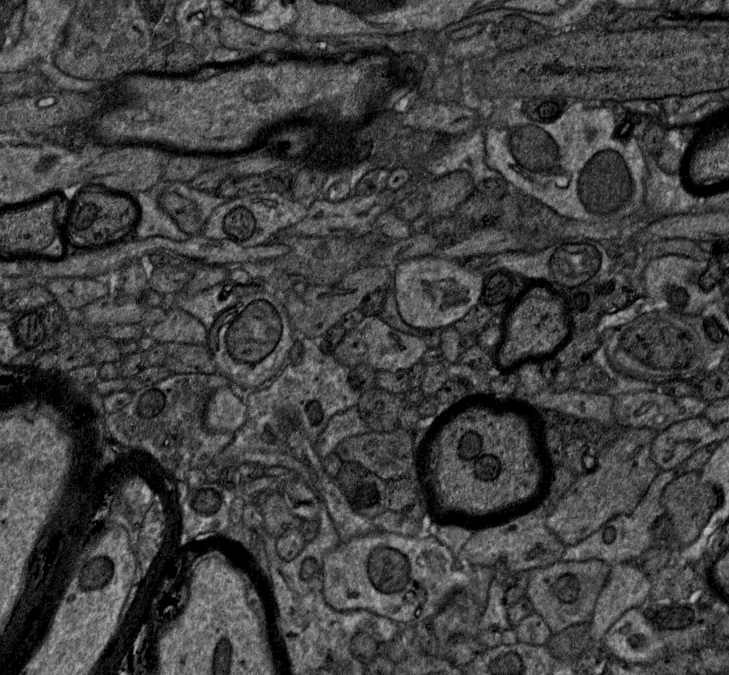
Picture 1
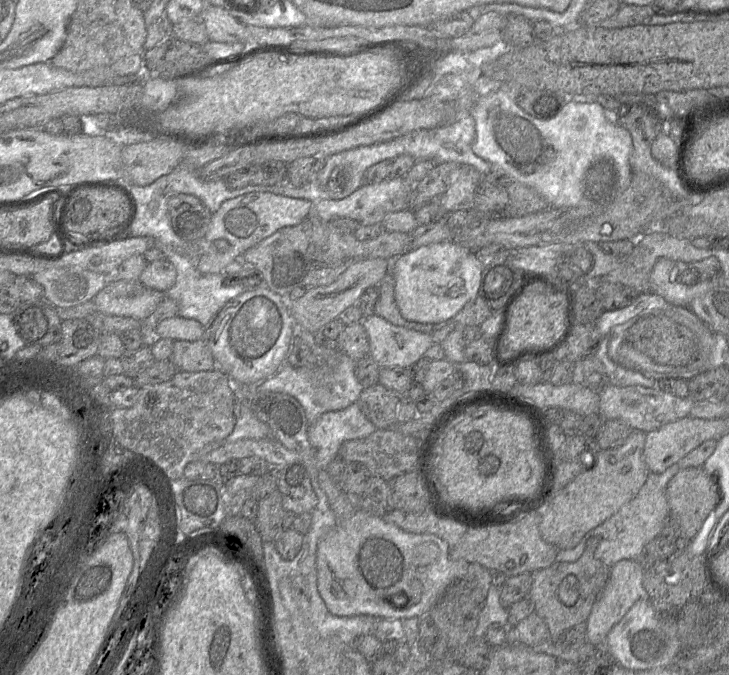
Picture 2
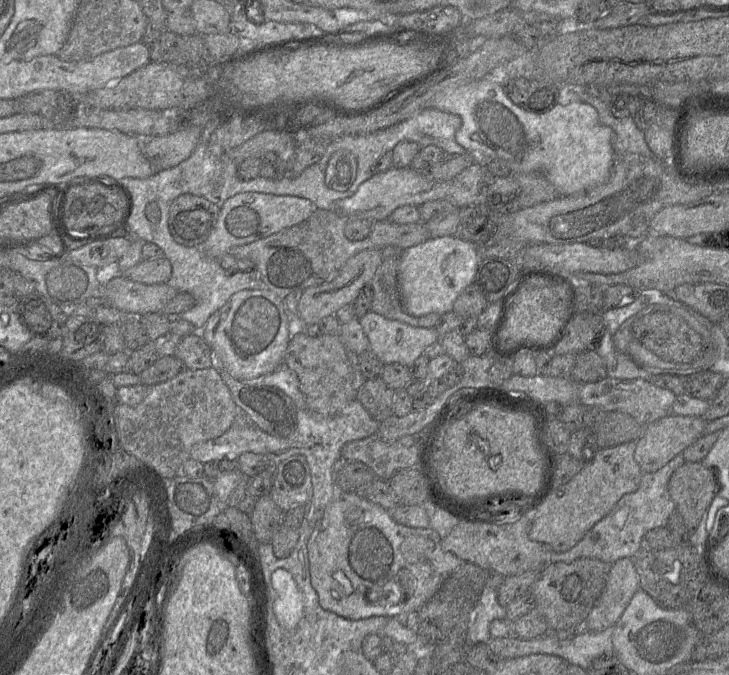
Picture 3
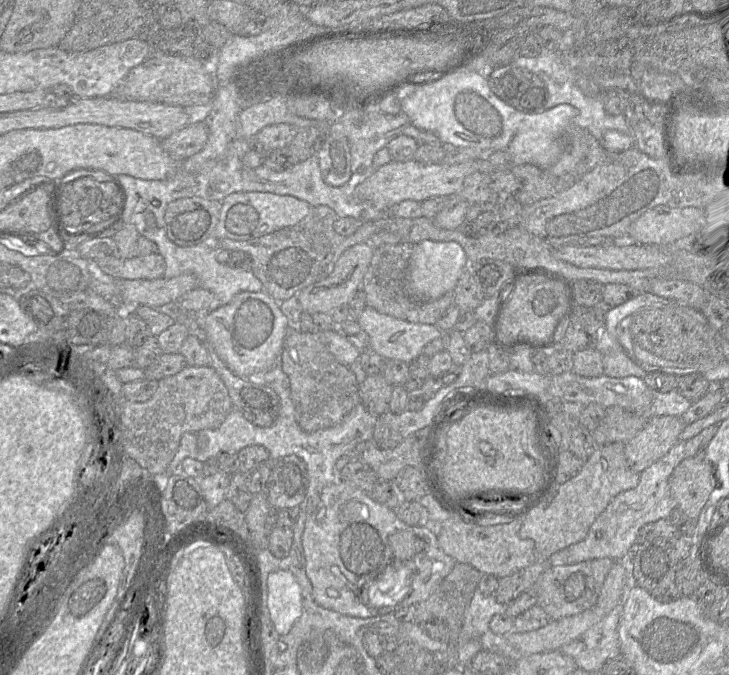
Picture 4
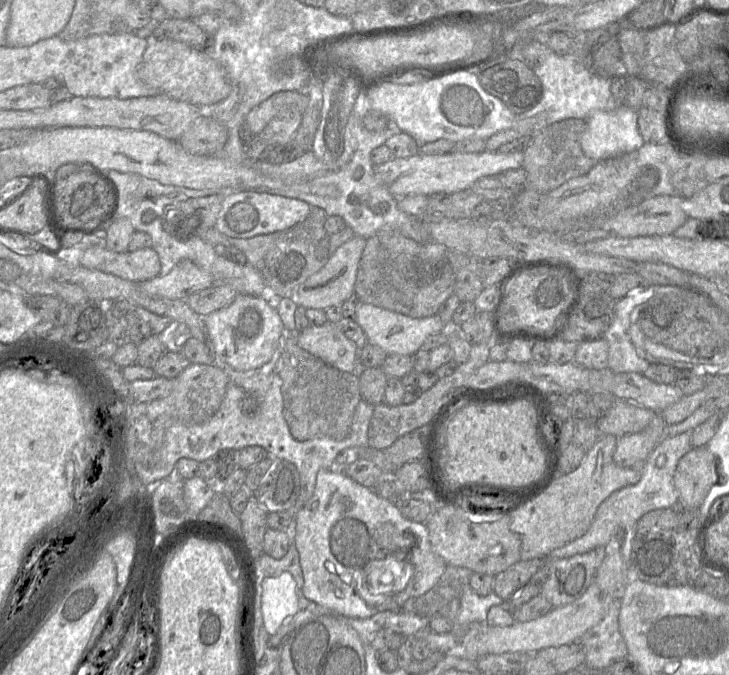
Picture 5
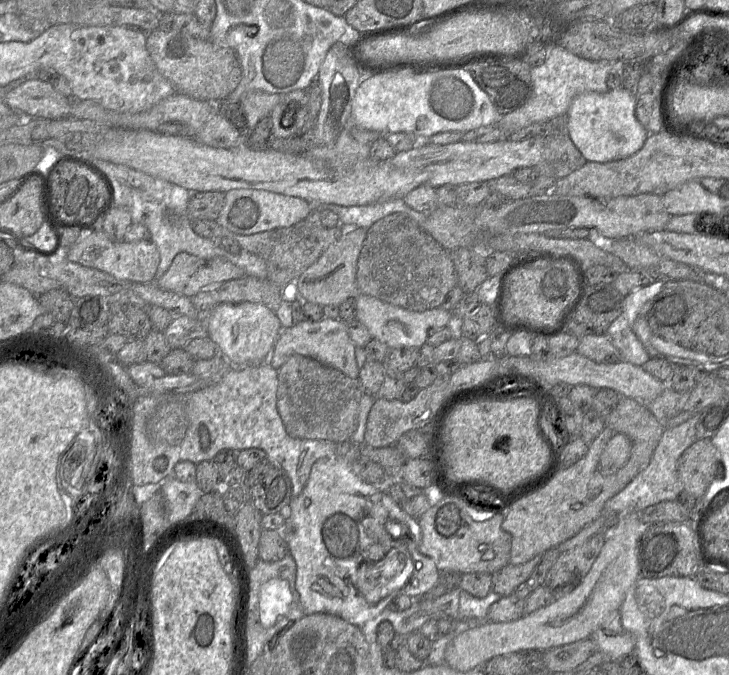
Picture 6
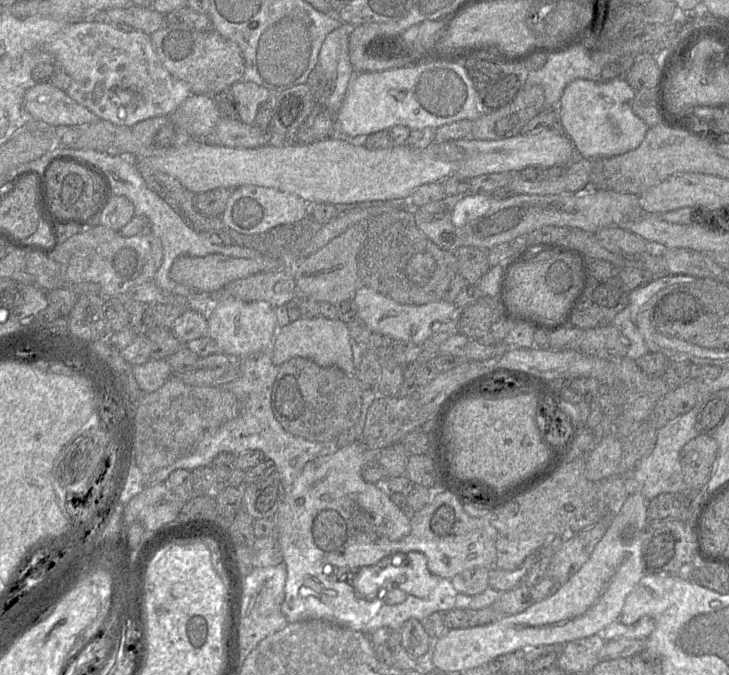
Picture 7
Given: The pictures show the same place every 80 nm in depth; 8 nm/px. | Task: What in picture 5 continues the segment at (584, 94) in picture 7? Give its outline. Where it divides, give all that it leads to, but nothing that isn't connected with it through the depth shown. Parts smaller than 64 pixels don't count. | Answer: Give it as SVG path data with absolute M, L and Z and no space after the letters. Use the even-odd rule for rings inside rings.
M627 106L592 112L580 141L585 155L596 162L634 152L644 143L638 129L638 112Z

